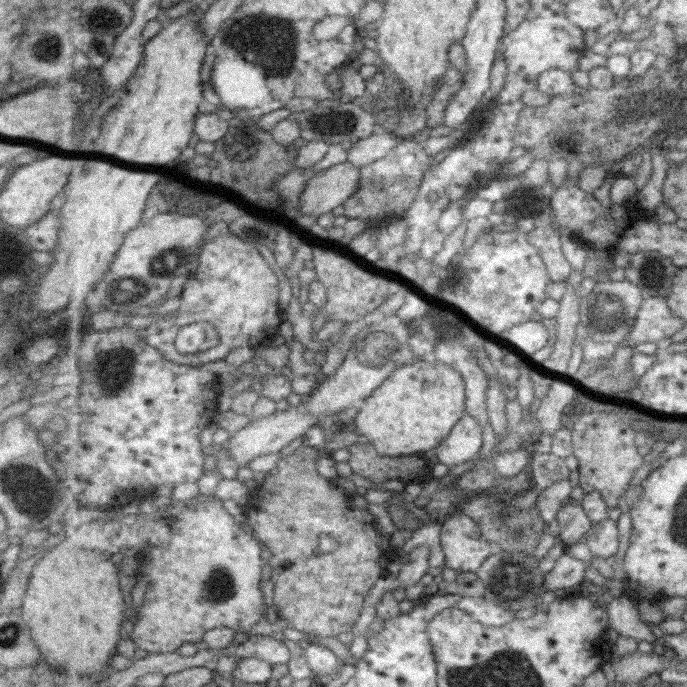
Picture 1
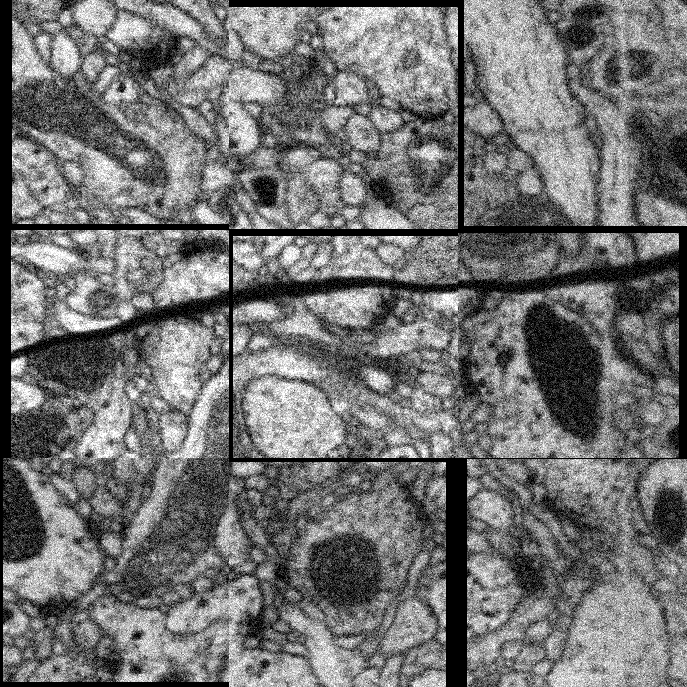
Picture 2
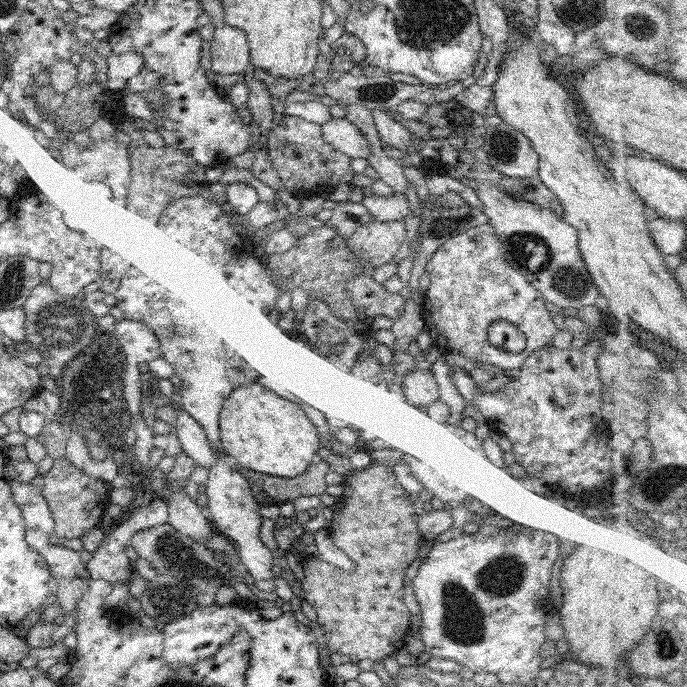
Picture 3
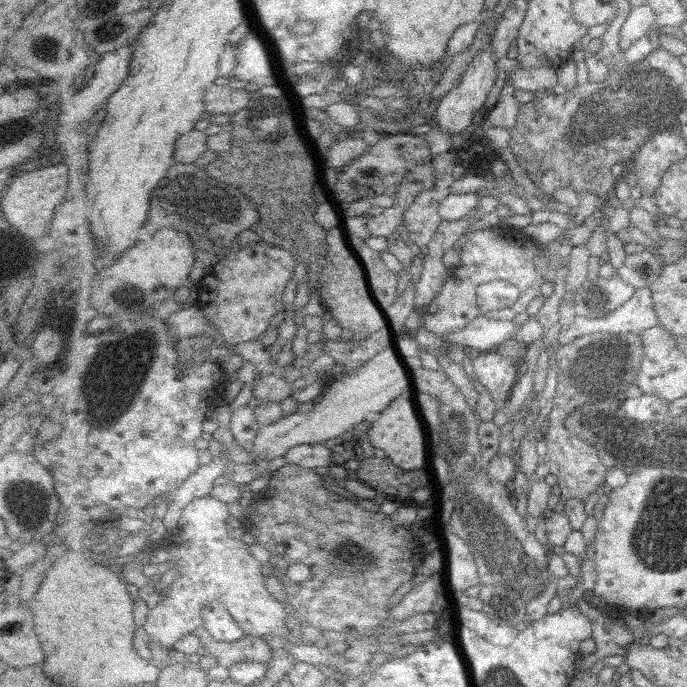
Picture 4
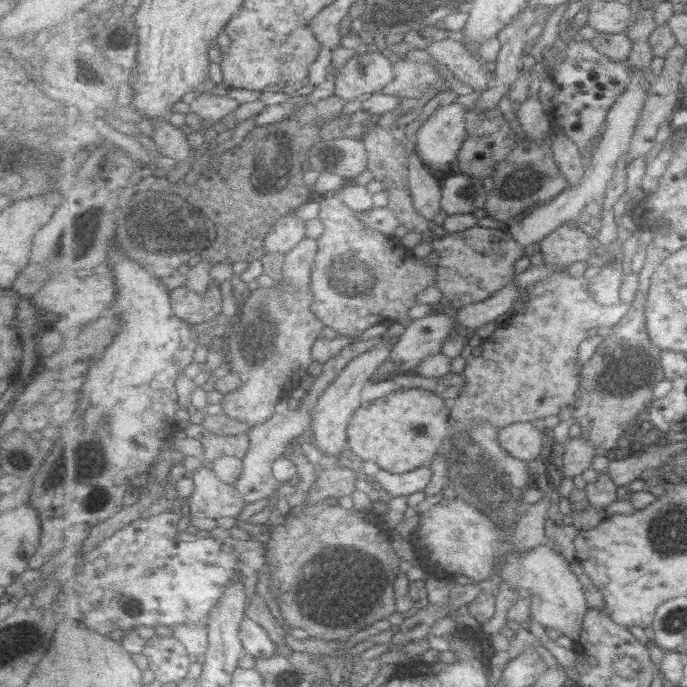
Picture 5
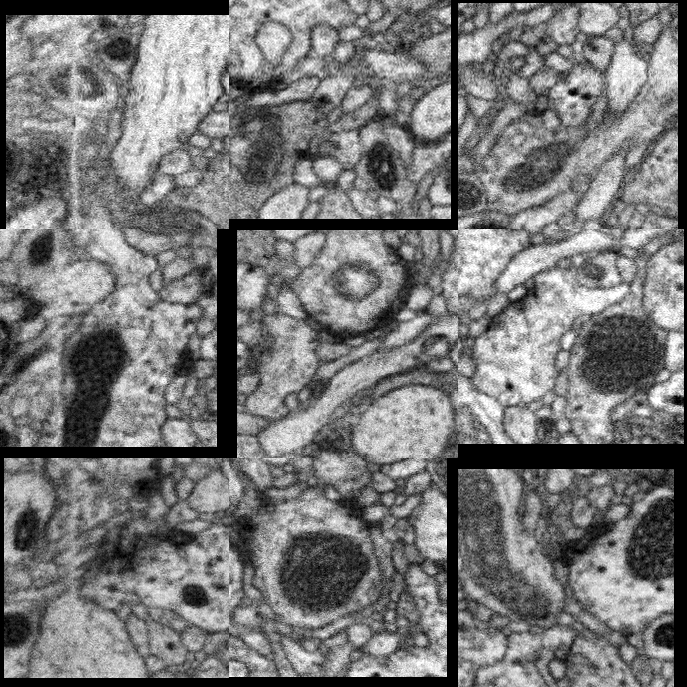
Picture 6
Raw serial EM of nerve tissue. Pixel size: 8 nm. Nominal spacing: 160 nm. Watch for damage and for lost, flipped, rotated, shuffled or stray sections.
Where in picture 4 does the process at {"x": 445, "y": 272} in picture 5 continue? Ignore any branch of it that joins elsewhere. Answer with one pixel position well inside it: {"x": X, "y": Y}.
{"x": 496, "y": 253}

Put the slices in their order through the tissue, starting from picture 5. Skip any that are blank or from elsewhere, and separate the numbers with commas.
5, 6, 2, 4, 1, 3

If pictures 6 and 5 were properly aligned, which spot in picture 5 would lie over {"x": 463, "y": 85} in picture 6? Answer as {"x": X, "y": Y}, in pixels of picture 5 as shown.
{"x": 472, "y": 82}

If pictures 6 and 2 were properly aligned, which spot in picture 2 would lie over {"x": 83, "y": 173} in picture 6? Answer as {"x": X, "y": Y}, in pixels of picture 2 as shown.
{"x": 616, "y": 170}

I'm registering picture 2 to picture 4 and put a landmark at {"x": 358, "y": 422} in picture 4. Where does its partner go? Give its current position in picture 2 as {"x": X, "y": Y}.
{"x": 350, "y": 418}

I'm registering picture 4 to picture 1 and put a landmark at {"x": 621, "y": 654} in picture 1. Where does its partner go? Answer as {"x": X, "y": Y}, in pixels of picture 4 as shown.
{"x": 603, "y": 665}

